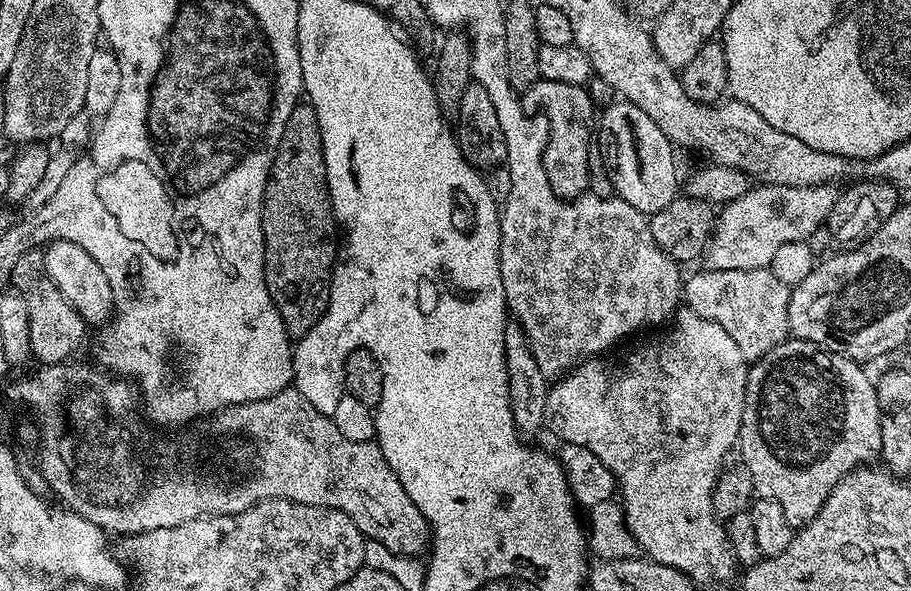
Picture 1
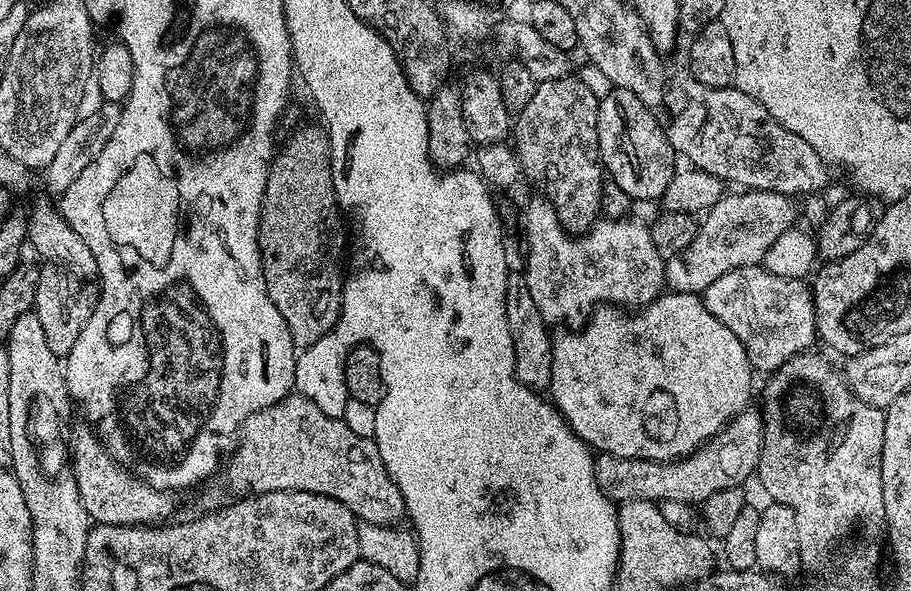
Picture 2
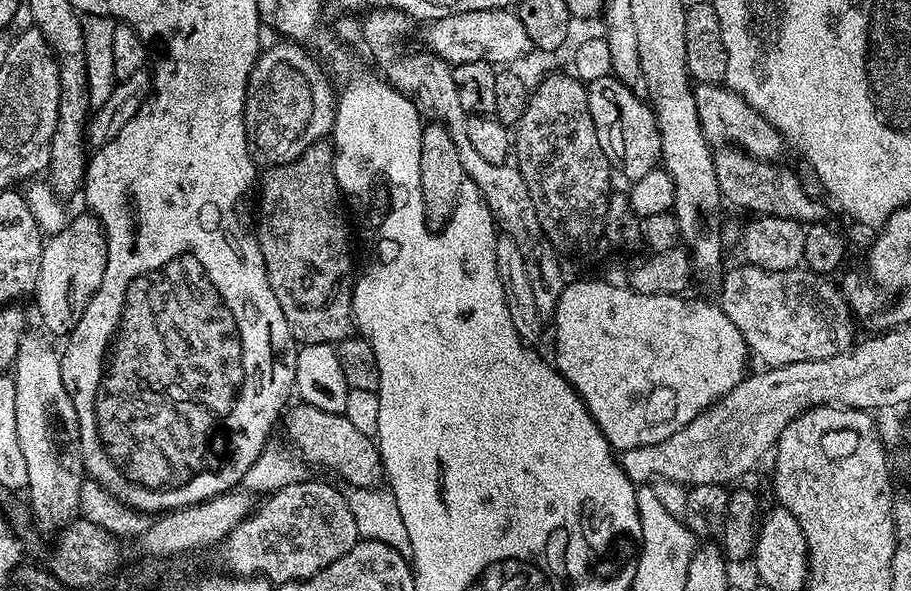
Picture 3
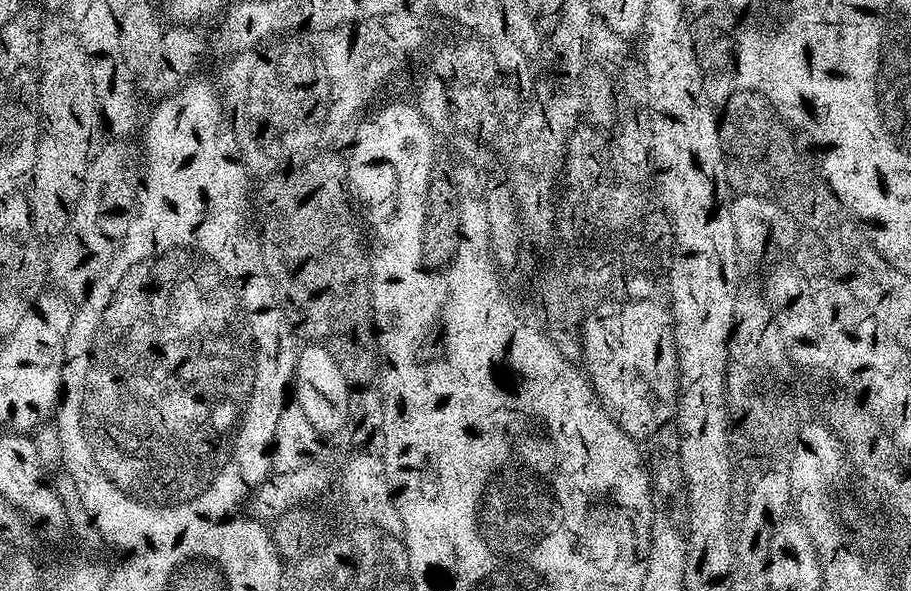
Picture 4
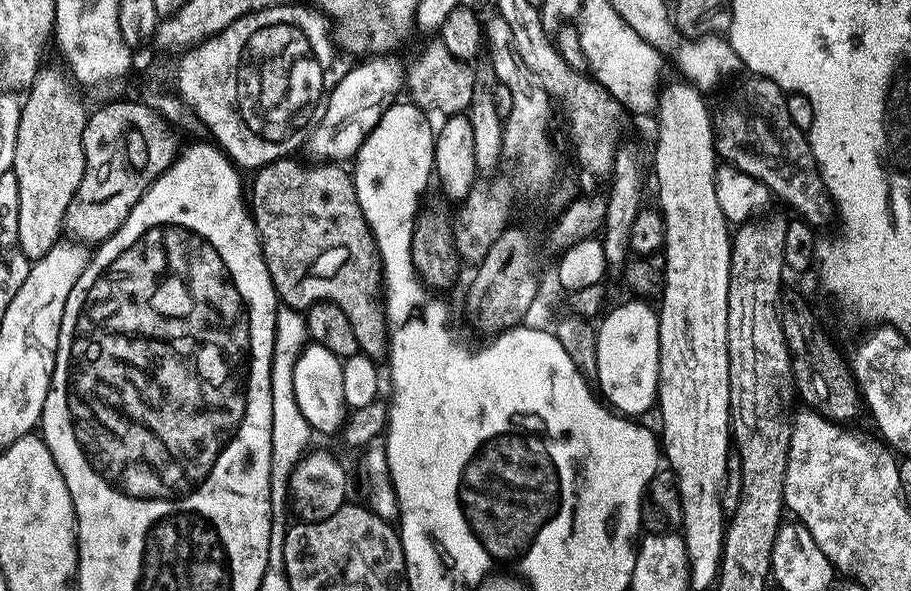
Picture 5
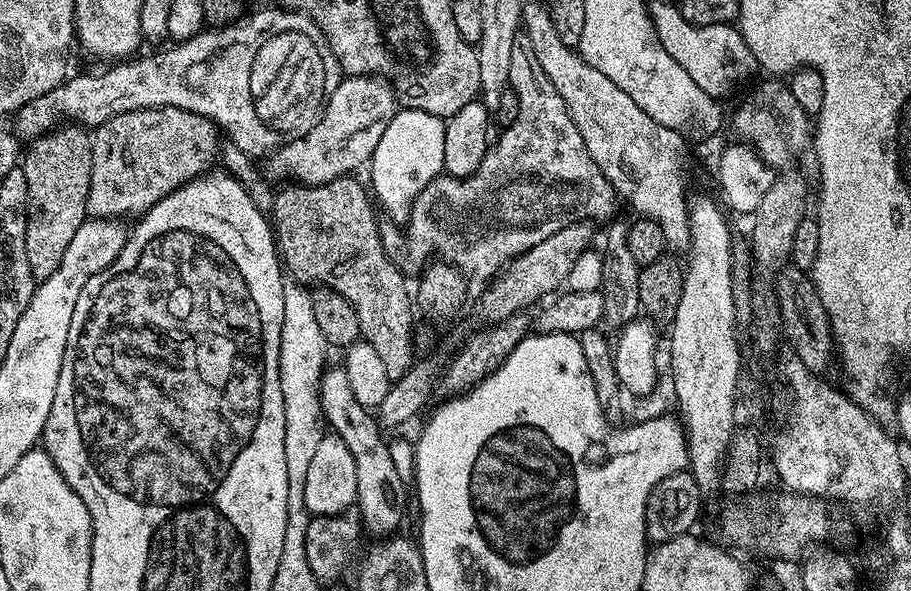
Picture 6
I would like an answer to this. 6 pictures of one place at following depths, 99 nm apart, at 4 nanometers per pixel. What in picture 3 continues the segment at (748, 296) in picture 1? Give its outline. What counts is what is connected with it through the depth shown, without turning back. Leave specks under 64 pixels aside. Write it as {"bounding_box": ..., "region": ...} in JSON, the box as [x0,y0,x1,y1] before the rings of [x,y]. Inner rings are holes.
{"bounding_box":[718,266,853,368],"region":[[[753,266],[743,267],[723,273],[725,276],[720,284],[718,303],[726,318],[730,318],[734,326],[738,326],[738,334],[742,334],[755,359],[757,356],[768,368],[781,368],[794,362],[821,360],[848,351],[853,343],[852,332],[848,329],[850,309],[843,291],[828,281],[831,279],[825,278],[821,273],[801,270],[799,267],[788,272],[767,272]]]}

